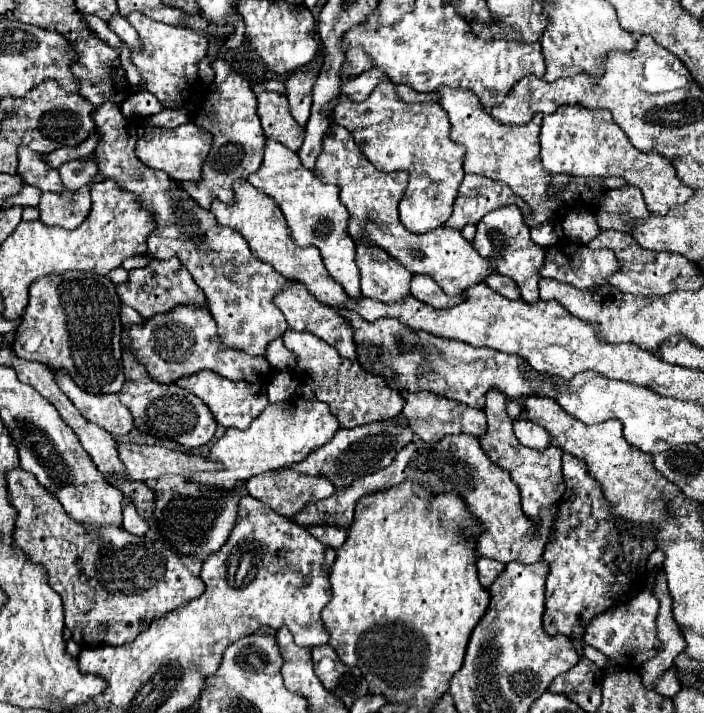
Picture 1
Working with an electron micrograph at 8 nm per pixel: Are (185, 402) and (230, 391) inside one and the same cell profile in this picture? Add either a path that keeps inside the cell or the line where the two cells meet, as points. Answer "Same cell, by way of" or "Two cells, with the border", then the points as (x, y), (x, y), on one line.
Two cells, with the border (174, 383), (200, 398), (202, 402), (205, 402), (219, 425)

